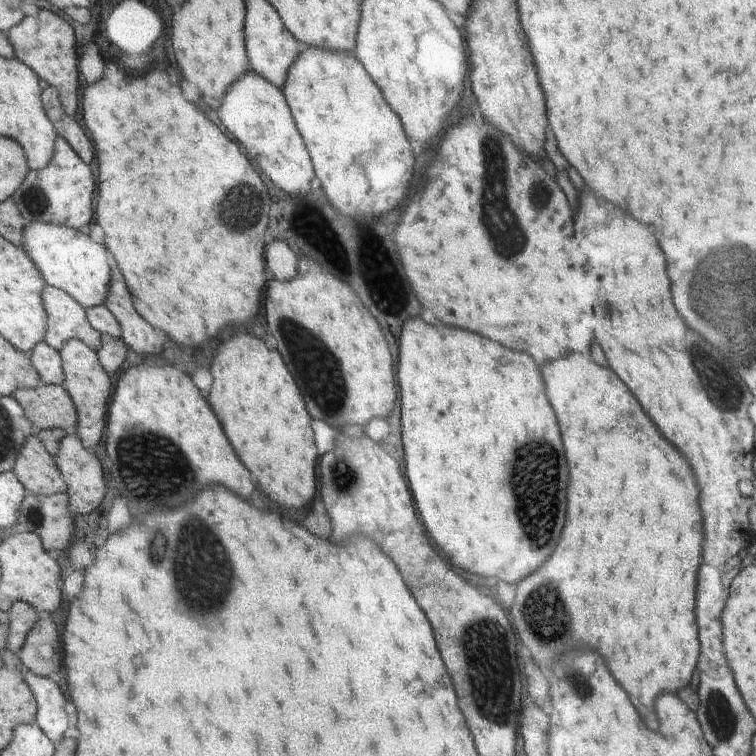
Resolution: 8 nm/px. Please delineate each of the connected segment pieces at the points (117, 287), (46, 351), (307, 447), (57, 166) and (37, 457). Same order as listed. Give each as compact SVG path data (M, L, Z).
M114 268L114 284L111 284L109 296L106 306L121 322L128 348L139 354L160 355L164 340L160 338L160 332L136 310L130 286L120 268Z
M42 341L32 352L32 357L44 383L65 385L65 366L61 352L48 342Z
M236 334L224 342L212 372L216 384L210 402L218 408L218 416L230 432L230 440L238 448L238 456L246 460L246 468L254 472L258 486L288 508L300 508L316 492L316 446L310 416L302 402L300 390L288 372L282 356L270 350L256 336Z
M59 135L55 149L54 158L48 167L31 169L25 183L17 190L16 202L28 223L44 221L75 229L84 228L96 216L94 200L98 182L94 178L92 166L78 156L65 136Z
M38 434L25 444L14 471L30 493L52 496L69 492L57 458L50 454Z

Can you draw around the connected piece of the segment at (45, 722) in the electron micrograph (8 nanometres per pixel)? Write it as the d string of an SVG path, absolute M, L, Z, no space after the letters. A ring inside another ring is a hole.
M26 670L26 680L39 702L37 722L46 734L56 742L62 742L70 728L70 714L66 710L68 698L62 692L60 684L47 676L38 676L32 670Z

